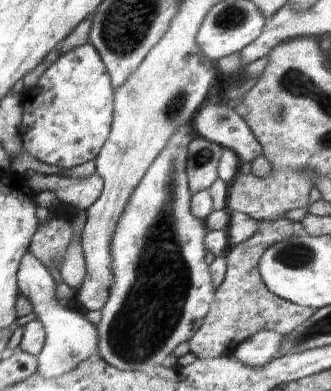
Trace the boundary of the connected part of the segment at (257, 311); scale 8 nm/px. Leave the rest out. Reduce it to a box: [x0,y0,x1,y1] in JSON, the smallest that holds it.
[189,217,315,358]

